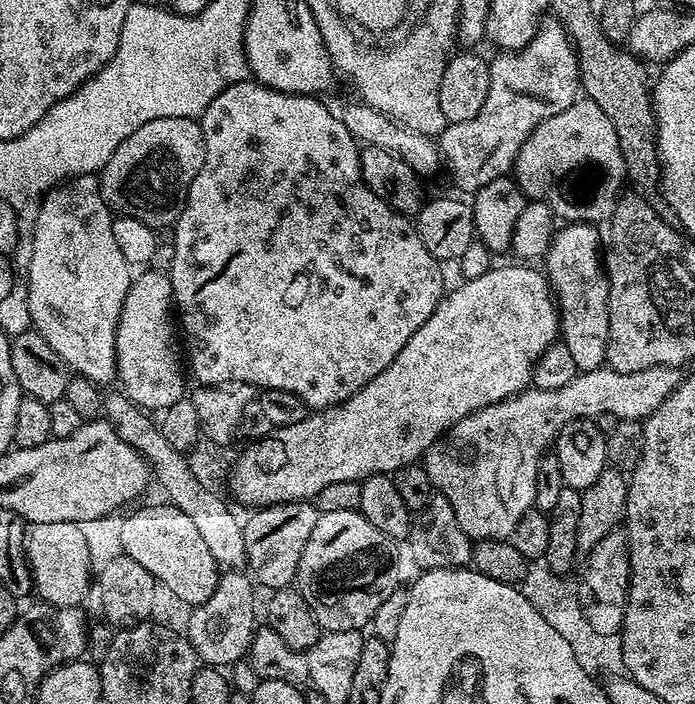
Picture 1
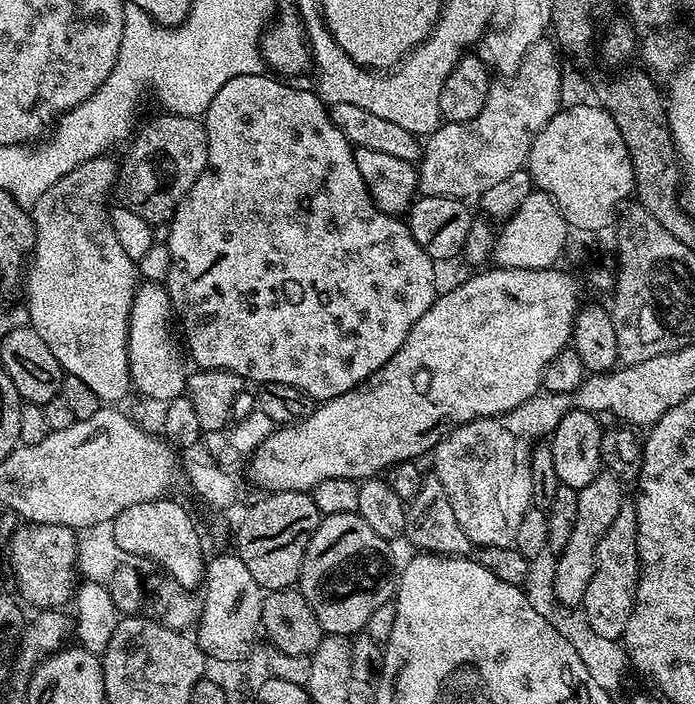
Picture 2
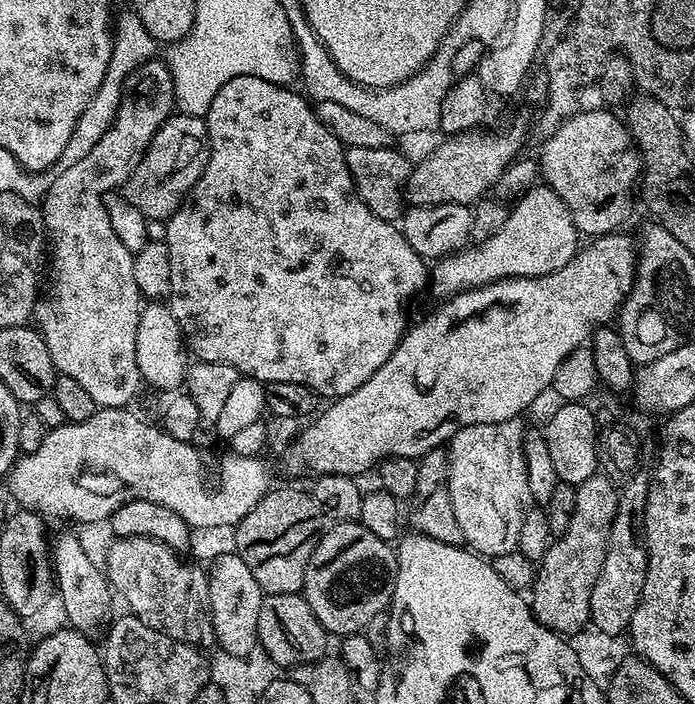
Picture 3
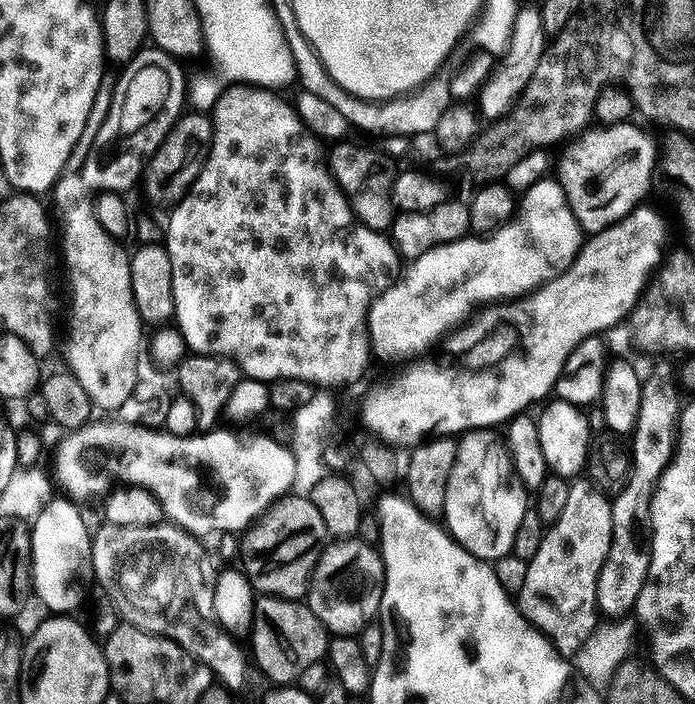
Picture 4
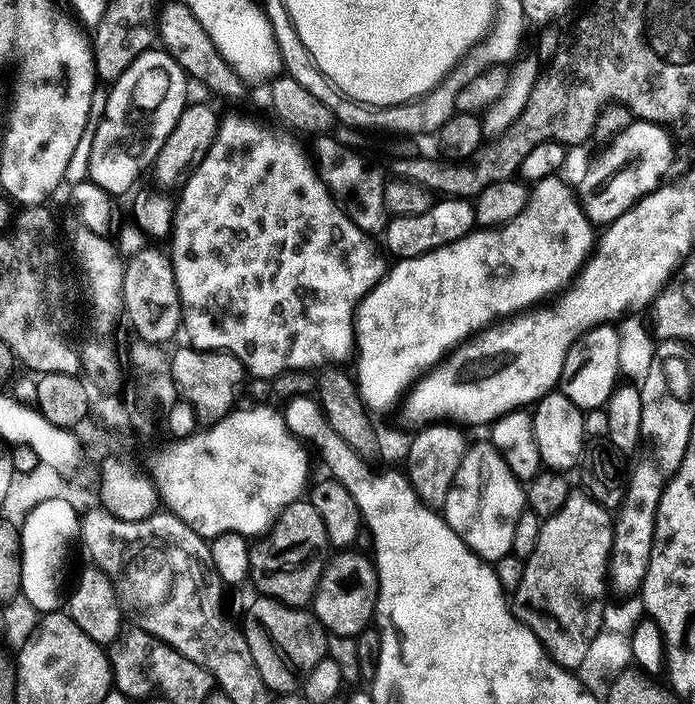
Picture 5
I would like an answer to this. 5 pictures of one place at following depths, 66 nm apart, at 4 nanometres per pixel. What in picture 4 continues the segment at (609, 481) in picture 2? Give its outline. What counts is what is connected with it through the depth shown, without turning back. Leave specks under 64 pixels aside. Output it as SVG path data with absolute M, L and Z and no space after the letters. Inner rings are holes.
M585 478L573 479L570 483L570 494L566 497L566 506L561 516L553 524L547 525L542 546L538 546L538 554L528 561L526 582L518 593L518 607L536 629L560 651L560 655L575 657L576 652L590 638L598 625L598 609L596 591L598 590L598 574L602 570L602 562L606 562L606 554L612 541L612 502L600 488L595 488Z

